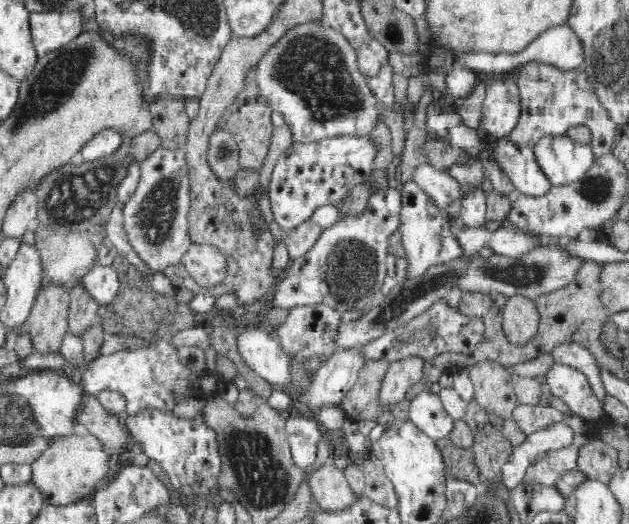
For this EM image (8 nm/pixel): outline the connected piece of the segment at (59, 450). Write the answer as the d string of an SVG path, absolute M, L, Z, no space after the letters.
M87 432L74 438L54 438L49 446L33 459L30 482L42 496L44 505L70 506L92 494L96 485L108 475L114 460L102 451L99 440Z

